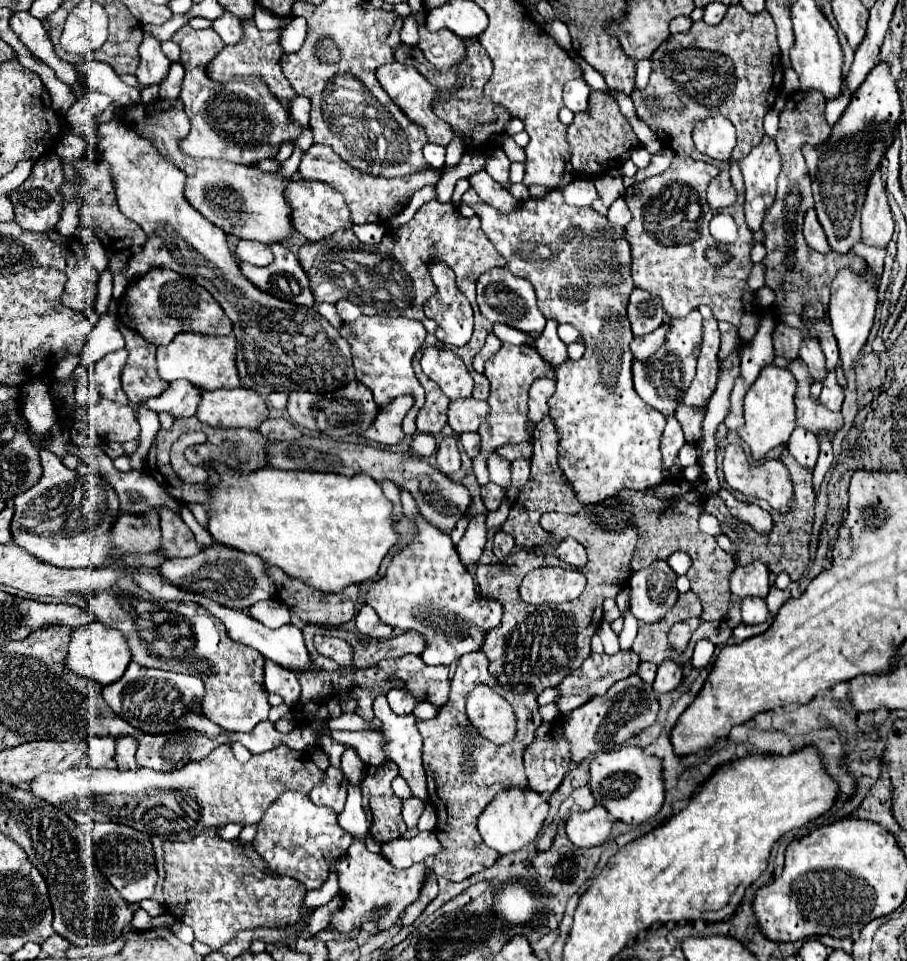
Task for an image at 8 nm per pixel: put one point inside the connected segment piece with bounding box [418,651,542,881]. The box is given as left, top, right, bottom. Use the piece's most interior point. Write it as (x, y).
(463, 773)

